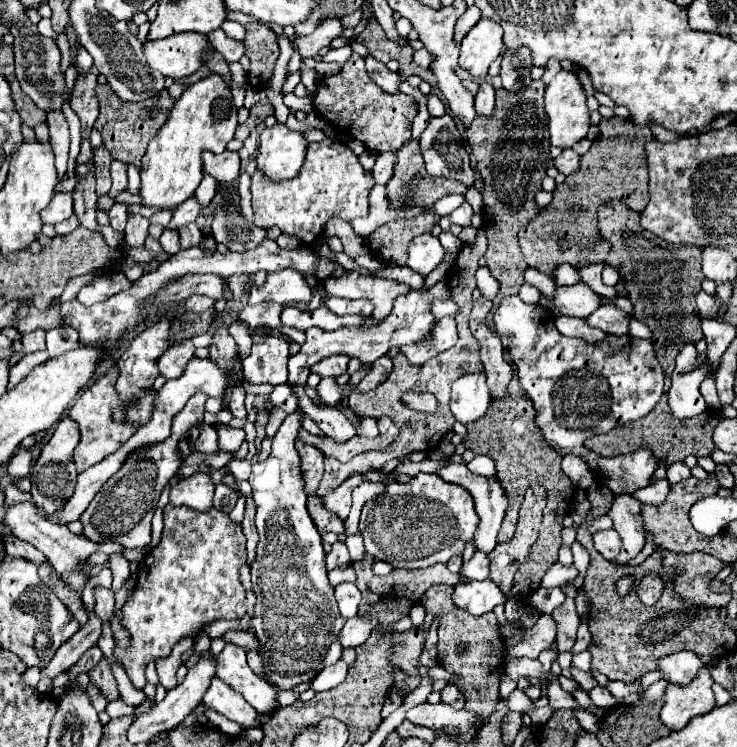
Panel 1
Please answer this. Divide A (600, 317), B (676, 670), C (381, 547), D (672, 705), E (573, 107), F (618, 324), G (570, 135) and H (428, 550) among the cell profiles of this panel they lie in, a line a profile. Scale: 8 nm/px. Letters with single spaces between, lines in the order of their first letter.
A F
B
C H
D
E G

